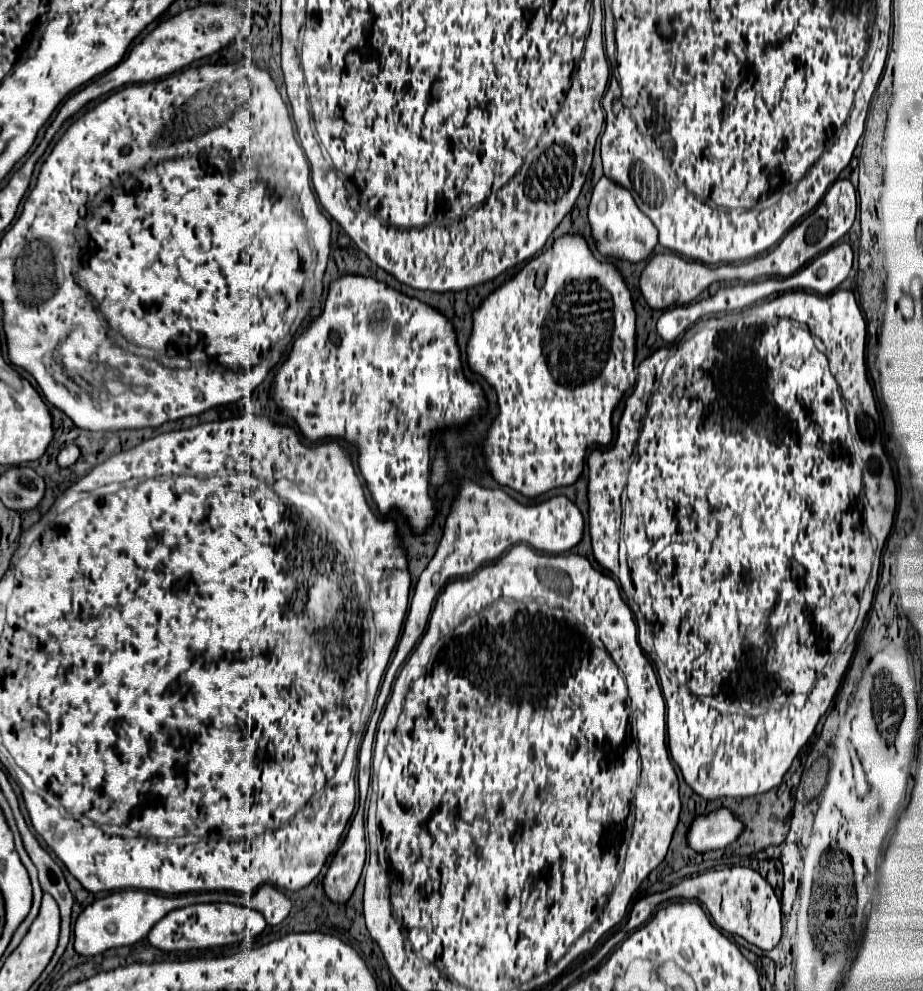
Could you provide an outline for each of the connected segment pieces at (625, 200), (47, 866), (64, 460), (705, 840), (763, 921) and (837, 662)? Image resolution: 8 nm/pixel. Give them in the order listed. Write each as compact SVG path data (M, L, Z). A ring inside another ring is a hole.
M605 176L593 188L593 198L589 204L589 222L597 248L605 256L613 256L629 262L641 262L649 258L657 246L657 228L637 208L631 192Z
M17 826L17 828L21 832L23 846L25 846L31 862L37 868L42 890L47 890L55 898L55 902L59 904L59 910L61 910L61 938L59 938L59 946L57 946L55 954L53 954L53 960L51 960L51 966L55 966L57 960L61 958L61 954L67 948L67 942L69 942L69 932L71 932L69 924L71 924L73 896L71 896L71 892L67 888L67 882L65 882L61 866L49 856L49 852L45 848L39 846L37 838L31 834L31 830L27 826Z
M73 444L73 446L65 446L65 448L59 452L57 462L59 462L59 466L61 466L61 468L67 468L67 466L75 464L75 460L77 460L77 458L79 458L79 448Z
M721 808L709 816L697 816L689 828L687 842L695 852L719 850L735 842L741 830L743 824L727 808Z
M736 865L719 870L709 870L703 874L686 877L677 886L673 886L665 892L641 898L639 902L635 902L635 906L629 914L629 920L625 924L627 932L633 932L639 926L643 926L651 918L653 910L661 902L671 900L671 898L699 900L701 904L705 904L713 922L721 930L737 934L737 936L745 938L749 944L755 944L761 950L773 950L777 946L779 938L781 938L781 904L779 904L779 898L775 896L769 882L749 867Z
M804 290L789 291L753 308L745 308L739 314L699 321L677 342L673 356L668 358L669 348L664 346L641 362L634 390L627 400L625 398L623 418L613 444L603 450L593 450L589 456L589 532L593 554L603 568L613 572L621 595L634 614L638 642L658 676L666 705L670 756L681 768L685 782L705 800L749 798L781 784L785 772L841 688L856 650L857 636L872 606L875 580L869 579L873 548L861 518L863 470L857 454L857 442L861 444L861 441L856 438L857 420L851 421L852 418L879 418L871 386L865 378L865 336L864 315L849 290L835 290L829 296ZM689 344L701 344L701 356L689 356Z

